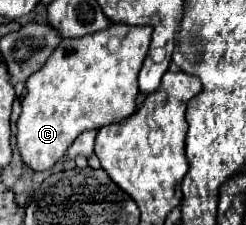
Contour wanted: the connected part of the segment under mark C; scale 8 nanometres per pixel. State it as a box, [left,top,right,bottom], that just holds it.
[17,25,153,171]

